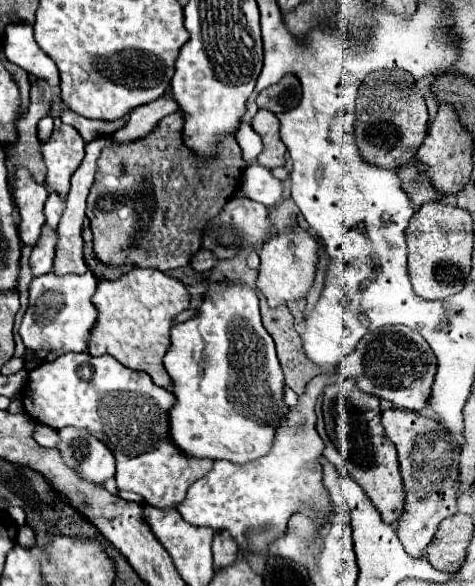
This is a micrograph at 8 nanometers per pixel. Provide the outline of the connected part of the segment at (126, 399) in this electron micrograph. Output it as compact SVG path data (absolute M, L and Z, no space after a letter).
M86 352L82 354L64 354L56 358L54 362L44 362L38 368L34 368L28 376L28 384L24 386L24 410L30 414L36 422L46 424L54 430L60 430L64 426L76 426L86 428L90 434L100 438L114 454L116 466L118 466L118 488L120 490L132 490L144 498L146 504L160 508L160 510L172 510L176 508L182 498L186 496L186 490L190 484L194 484L198 478L210 472L212 460L194 460L186 458L176 450L172 440L168 438L168 410L174 404L172 392L156 386L148 374L134 372L126 366L122 366L112 356L90 356Z

